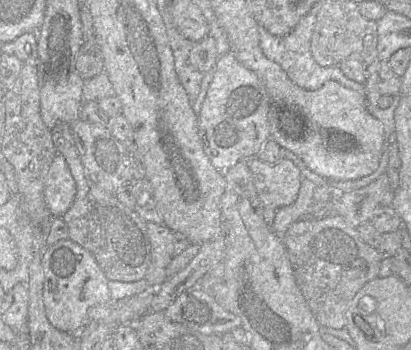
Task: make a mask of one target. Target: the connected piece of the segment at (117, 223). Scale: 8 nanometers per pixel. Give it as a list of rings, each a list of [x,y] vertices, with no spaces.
[[[58,125],[52,133],[57,153],[64,157],[76,183],[75,199],[62,215],[68,226],[68,238],[92,253],[109,280],[130,282],[144,278],[151,252],[147,222],[135,210],[124,206],[115,194],[101,189],[89,179],[73,140],[71,125]]]

